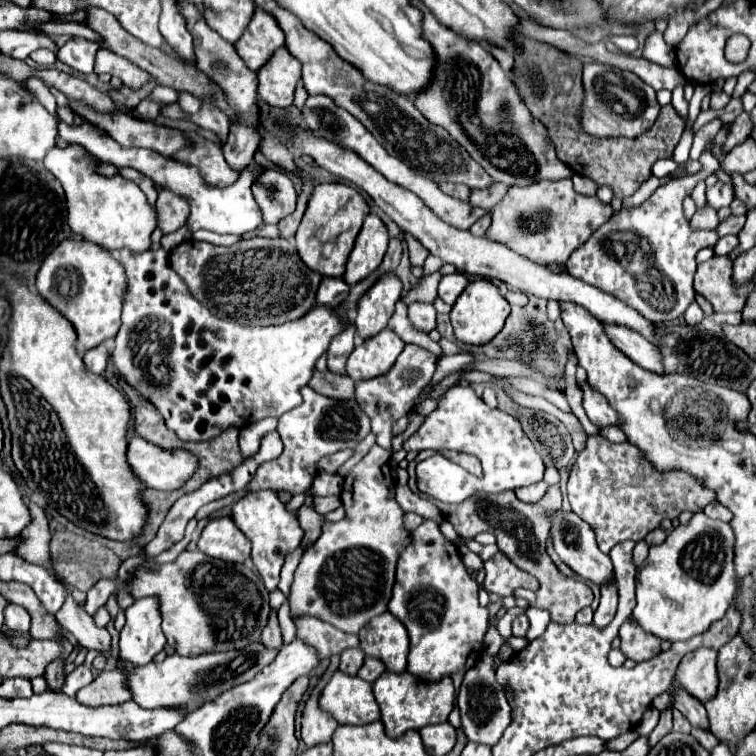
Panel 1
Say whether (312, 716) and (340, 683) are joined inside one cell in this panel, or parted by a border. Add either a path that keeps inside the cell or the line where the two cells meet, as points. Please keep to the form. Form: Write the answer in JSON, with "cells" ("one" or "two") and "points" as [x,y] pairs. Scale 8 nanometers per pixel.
{"cells":"two","points":[[338,669],[329,680],[329,683],[323,688],[319,698],[319,706],[329,712],[329,714],[332,714],[333,718],[340,725]]}

